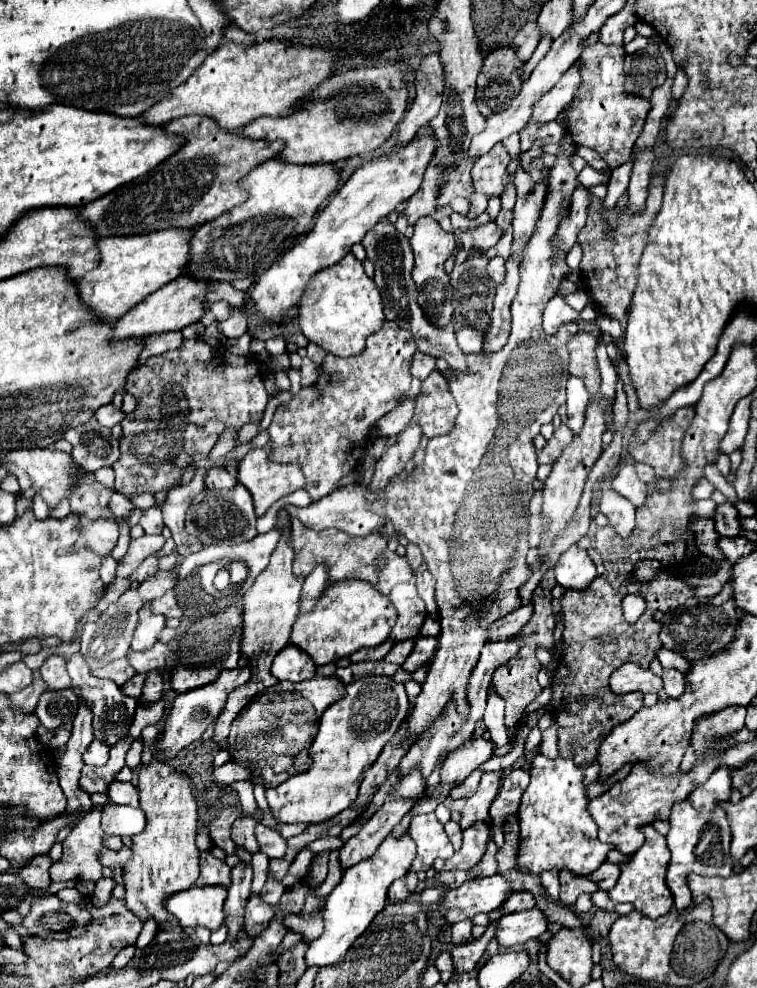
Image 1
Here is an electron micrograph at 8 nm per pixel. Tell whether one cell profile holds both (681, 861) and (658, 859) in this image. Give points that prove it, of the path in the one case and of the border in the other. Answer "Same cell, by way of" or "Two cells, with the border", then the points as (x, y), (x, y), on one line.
Two cells, with the border (665, 836), (668, 849), (671, 853), (671, 859), (669, 860), (667, 866), (665, 882), (668, 886), (668, 889), (670, 889), (673, 895), (673, 908)

